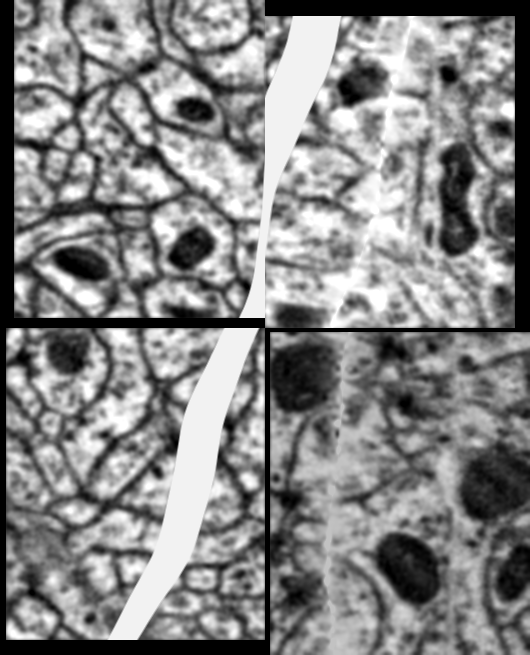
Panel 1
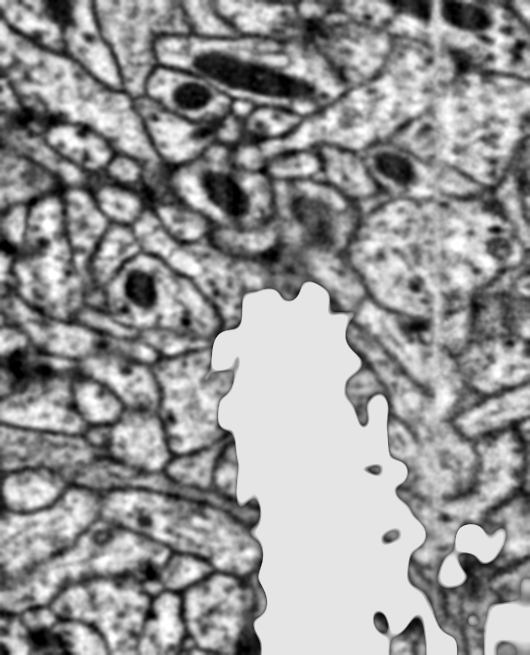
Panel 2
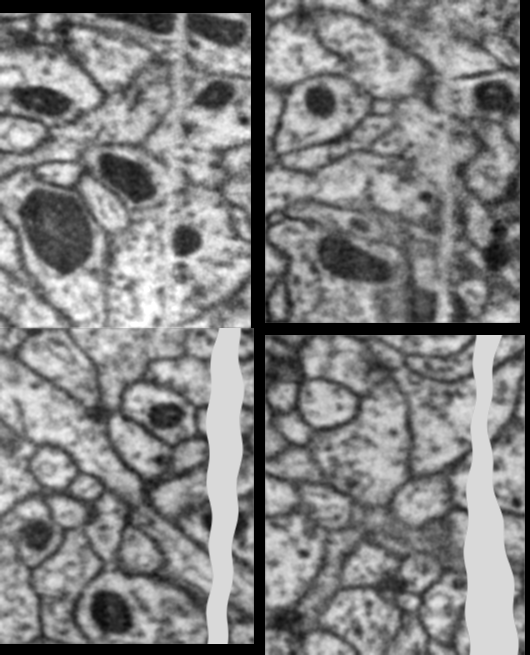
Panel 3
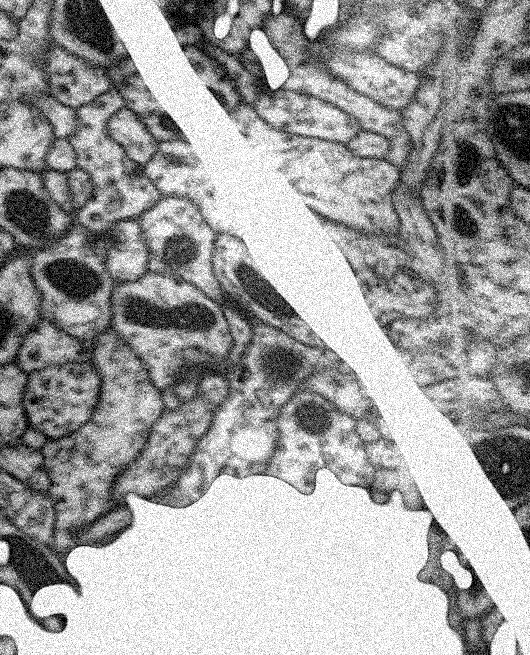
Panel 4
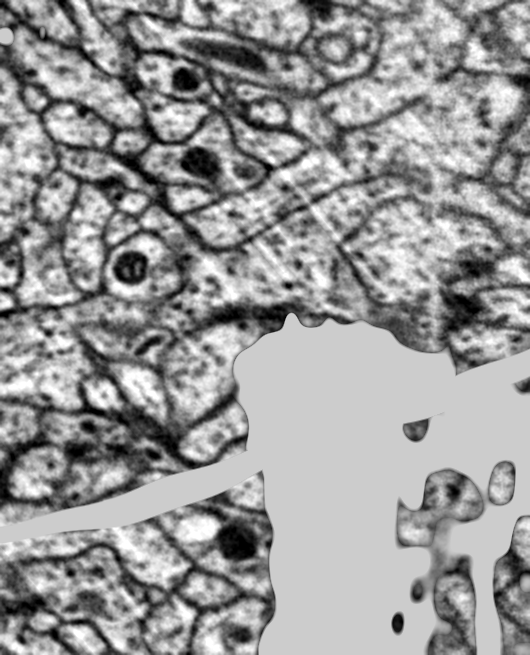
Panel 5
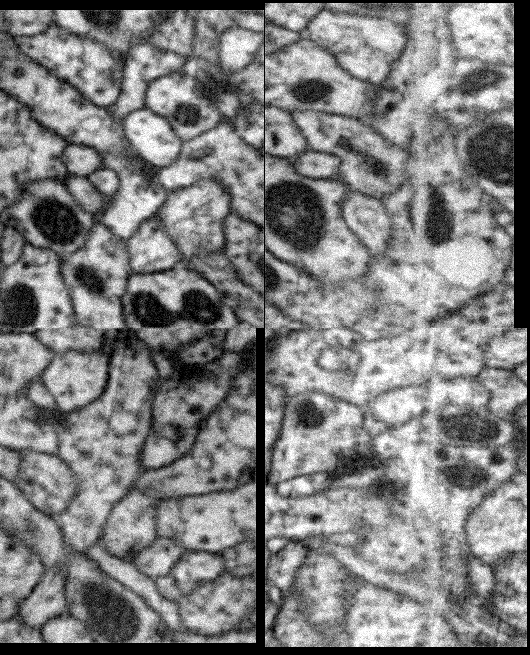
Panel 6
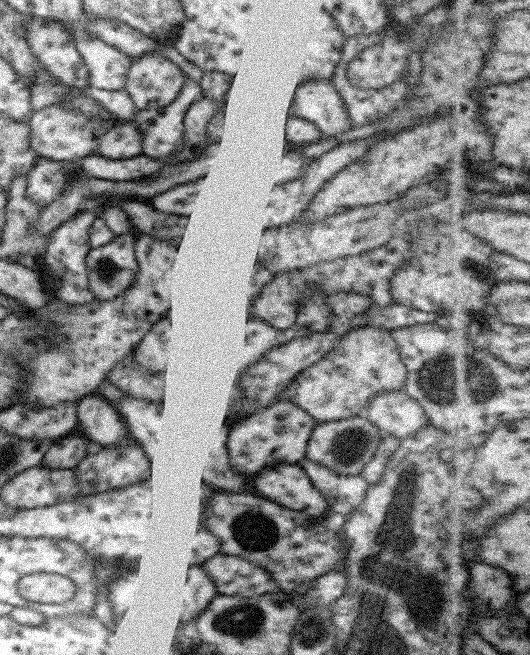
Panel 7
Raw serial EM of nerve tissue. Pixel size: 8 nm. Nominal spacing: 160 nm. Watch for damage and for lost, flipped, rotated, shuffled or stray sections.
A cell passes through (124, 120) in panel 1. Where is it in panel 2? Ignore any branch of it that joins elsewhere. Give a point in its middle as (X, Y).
(179, 140)

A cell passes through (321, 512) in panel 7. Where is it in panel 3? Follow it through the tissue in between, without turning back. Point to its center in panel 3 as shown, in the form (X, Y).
(509, 480)

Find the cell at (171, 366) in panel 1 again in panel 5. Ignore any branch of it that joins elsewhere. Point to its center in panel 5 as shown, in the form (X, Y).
(140, 269)

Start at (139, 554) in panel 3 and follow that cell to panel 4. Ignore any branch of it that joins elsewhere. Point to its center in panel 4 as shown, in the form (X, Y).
(128, 255)

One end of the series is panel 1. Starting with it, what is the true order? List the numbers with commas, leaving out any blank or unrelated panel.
1, 4, 6, 3, 2, 5, 7

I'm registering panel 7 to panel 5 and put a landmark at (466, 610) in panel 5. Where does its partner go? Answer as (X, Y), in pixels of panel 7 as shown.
(480, 608)

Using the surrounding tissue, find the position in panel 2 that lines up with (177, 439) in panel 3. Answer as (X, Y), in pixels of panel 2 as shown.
(203, 123)

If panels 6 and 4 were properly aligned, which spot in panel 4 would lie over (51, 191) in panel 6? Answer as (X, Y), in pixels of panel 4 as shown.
(37, 191)

